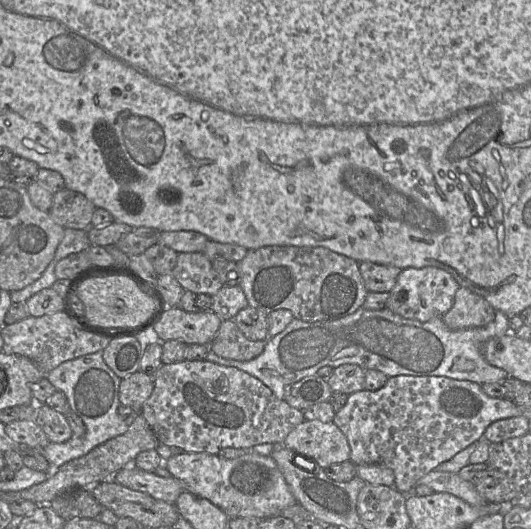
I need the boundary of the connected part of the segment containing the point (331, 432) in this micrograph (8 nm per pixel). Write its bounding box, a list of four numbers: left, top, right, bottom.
[283,420,350,469]

